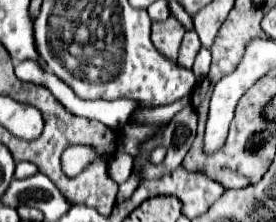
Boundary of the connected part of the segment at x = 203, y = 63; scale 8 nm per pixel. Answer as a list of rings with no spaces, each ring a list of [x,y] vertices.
[[[201,47],[198,54],[196,55],[192,70],[200,81],[204,79],[210,69],[211,64],[211,52],[205,47]]]

